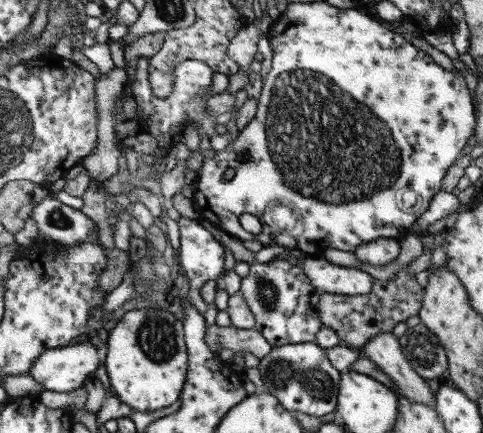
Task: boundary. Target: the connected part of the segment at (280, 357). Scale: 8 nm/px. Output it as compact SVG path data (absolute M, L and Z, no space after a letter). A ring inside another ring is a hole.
M315 341L272 347L267 355L259 359L257 370L263 391L275 396L285 410L317 417L334 414L340 372L331 366L323 348Z

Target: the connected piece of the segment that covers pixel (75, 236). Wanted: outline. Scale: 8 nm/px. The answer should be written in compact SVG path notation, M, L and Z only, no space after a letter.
M46 195L29 212L37 228L37 240L61 246L78 245L96 240L96 225L79 209L73 209Z

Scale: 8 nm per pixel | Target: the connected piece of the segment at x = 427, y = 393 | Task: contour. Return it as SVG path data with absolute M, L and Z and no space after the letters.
M379 332L361 347L361 355L377 365L377 368L399 390L399 397L411 402L433 405L433 391L426 380L422 379L405 360L400 351L398 338L391 332Z

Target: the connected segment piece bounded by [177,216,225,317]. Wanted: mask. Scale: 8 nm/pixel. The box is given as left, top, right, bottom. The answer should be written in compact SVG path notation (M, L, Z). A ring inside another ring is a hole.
M179 217L177 220L179 231L179 264L183 268L186 278L189 279L187 300L203 317L206 311L206 305L200 296L200 288L207 280L217 279L223 271L223 260L225 260L225 250L223 246L213 238L198 219Z

